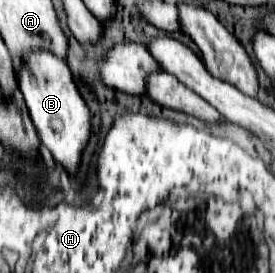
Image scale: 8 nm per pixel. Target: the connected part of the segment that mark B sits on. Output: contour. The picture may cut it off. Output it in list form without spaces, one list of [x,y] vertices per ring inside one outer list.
[[[40,51],[40,53],[34,53],[30,61],[20,67],[18,85],[42,145],[52,153],[54,161],[62,165],[68,175],[76,175],[82,161],[82,151],[90,139],[92,117],[90,117],[90,109],[86,101],[82,99],[72,79],[70,69],[66,67],[66,63],[60,63],[56,55],[50,55],[48,51]]]

